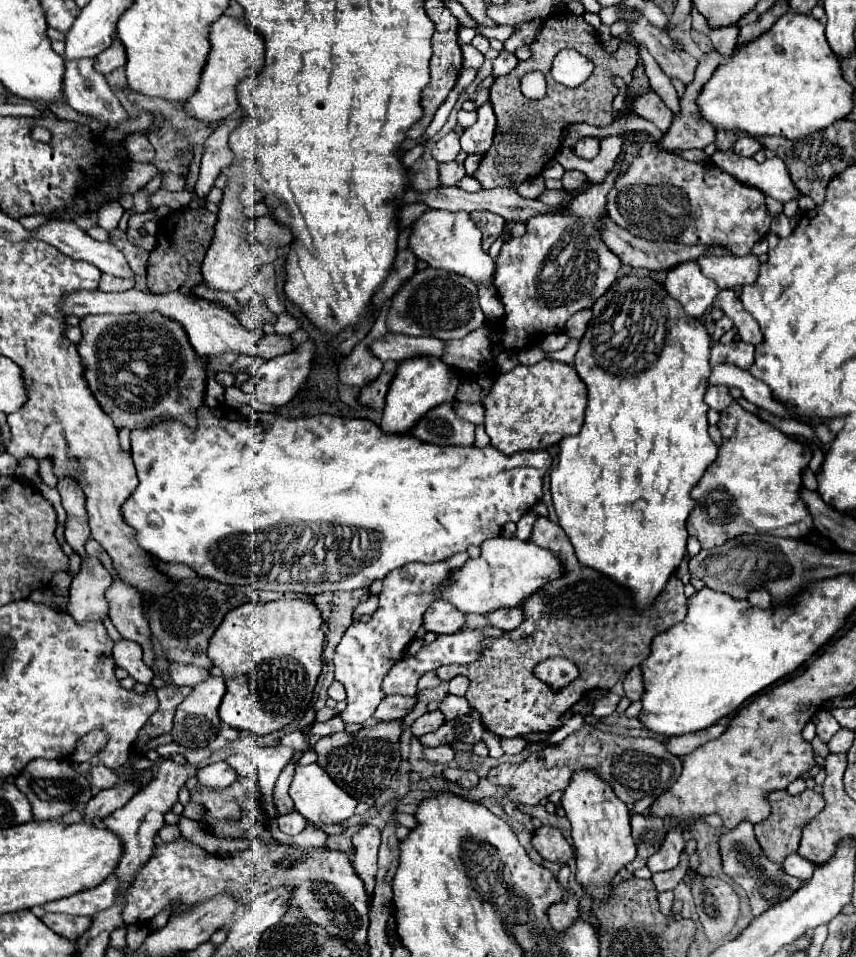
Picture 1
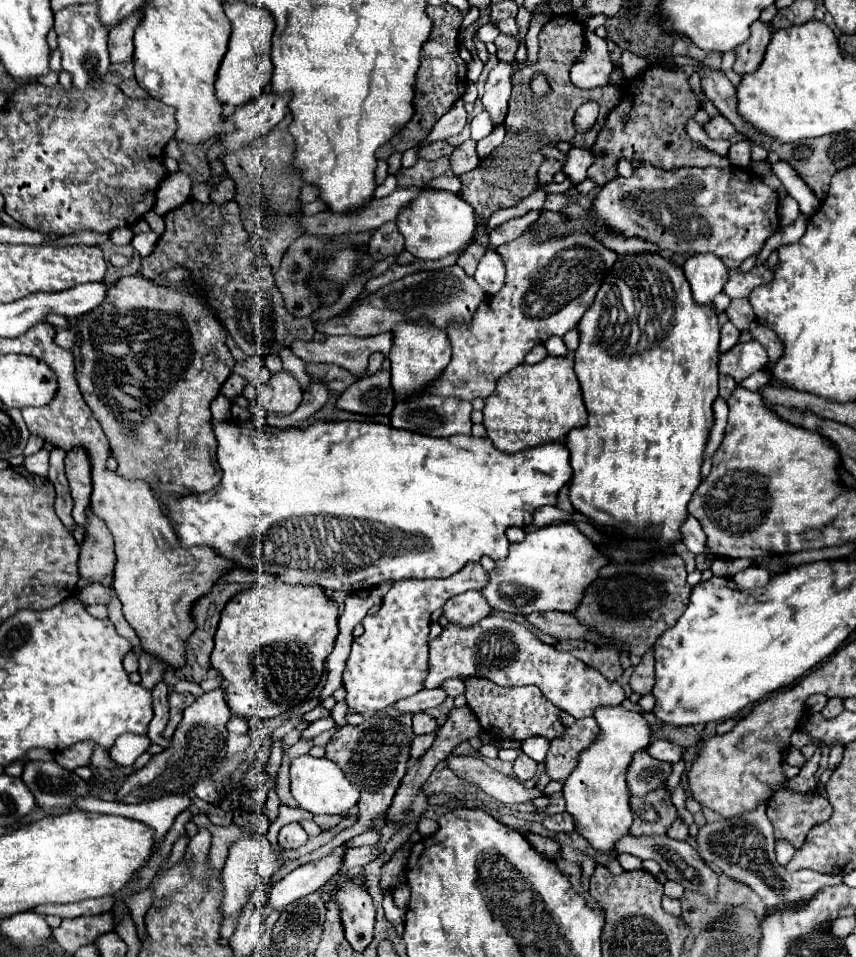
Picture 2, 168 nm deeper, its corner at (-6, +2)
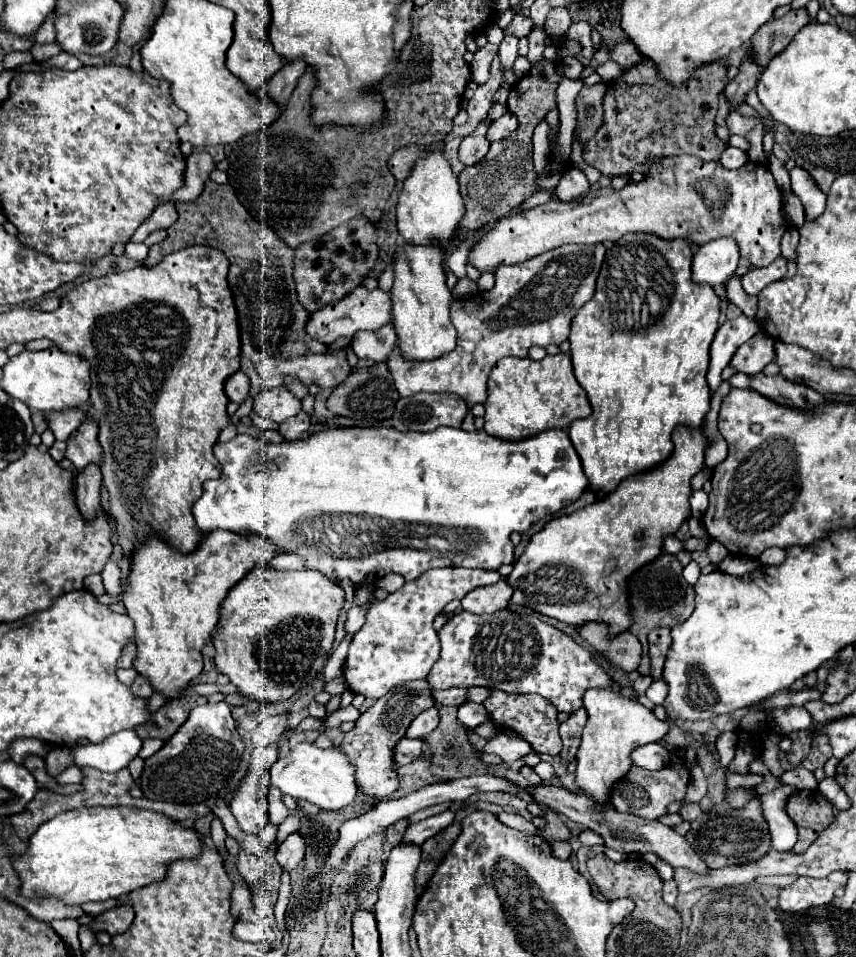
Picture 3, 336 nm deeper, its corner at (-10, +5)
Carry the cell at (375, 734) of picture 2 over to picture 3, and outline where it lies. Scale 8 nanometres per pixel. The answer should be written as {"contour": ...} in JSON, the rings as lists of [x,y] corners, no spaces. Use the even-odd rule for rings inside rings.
{"contour":[[[412,681],[408,685],[400,685],[380,697],[366,713],[360,715],[354,729],[344,733],[344,741],[340,743],[340,751],[344,751],[350,763],[356,767],[356,785],[358,789],[372,799],[386,799],[398,789],[398,773],[394,763],[394,745],[404,739],[406,729],[410,727],[412,719],[422,713],[424,709],[432,707],[432,691],[428,689],[426,681]]]}

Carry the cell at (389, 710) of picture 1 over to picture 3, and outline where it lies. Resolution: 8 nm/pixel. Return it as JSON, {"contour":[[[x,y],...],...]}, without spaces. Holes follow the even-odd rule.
{"contour":[[[448,689],[448,691],[434,691],[432,693],[436,703],[442,705],[460,705],[466,701],[466,689]]]}

